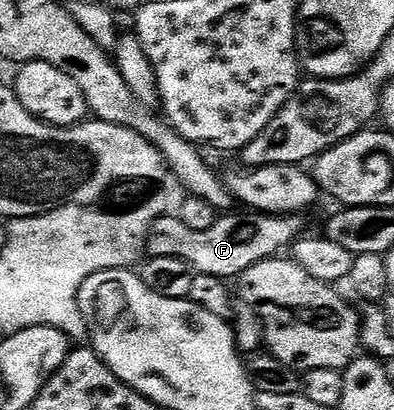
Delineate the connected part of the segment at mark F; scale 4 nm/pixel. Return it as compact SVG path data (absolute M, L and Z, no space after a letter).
M261 212L223 213L204 232L192 232L176 216L163 216L152 224L146 233L145 253L151 258L179 258L190 266L195 274L207 274L223 280L234 280L252 264L260 264L266 258L283 253L303 233L302 218L298 216L275 216Z

